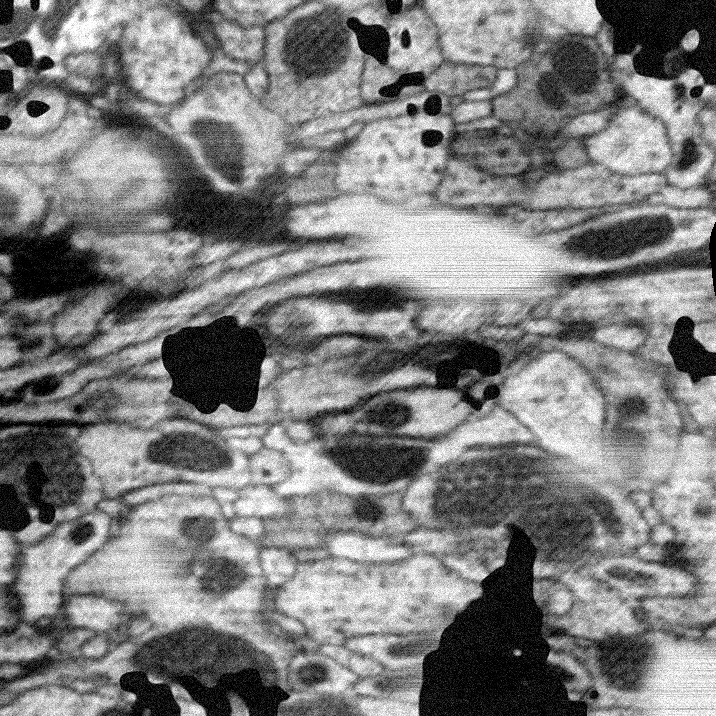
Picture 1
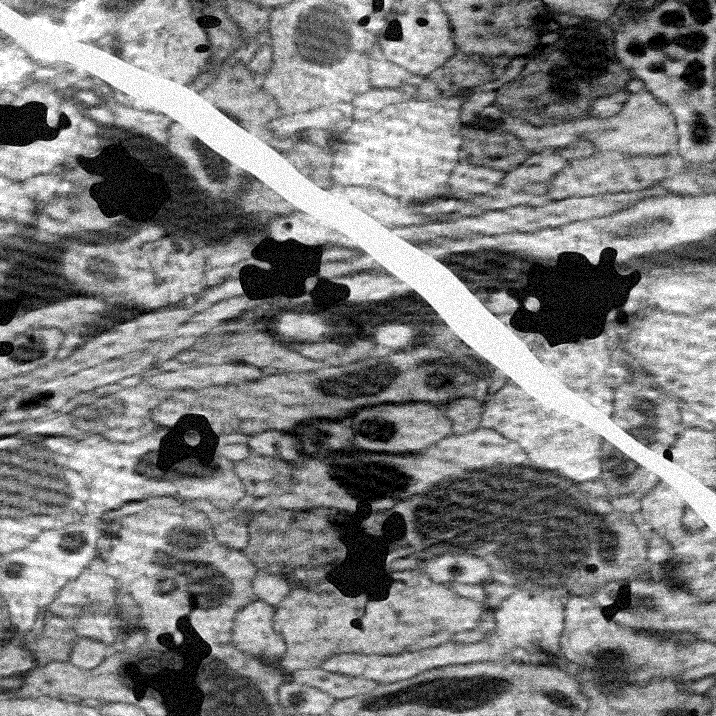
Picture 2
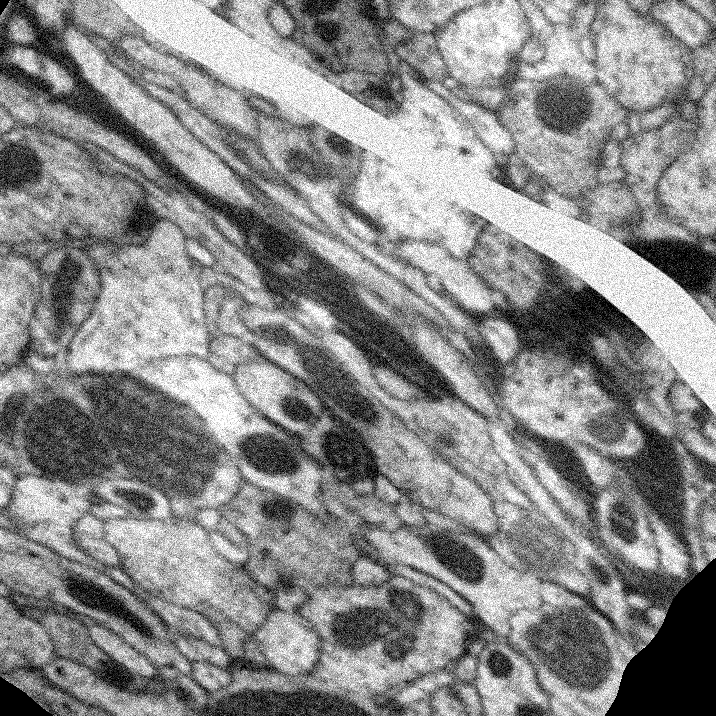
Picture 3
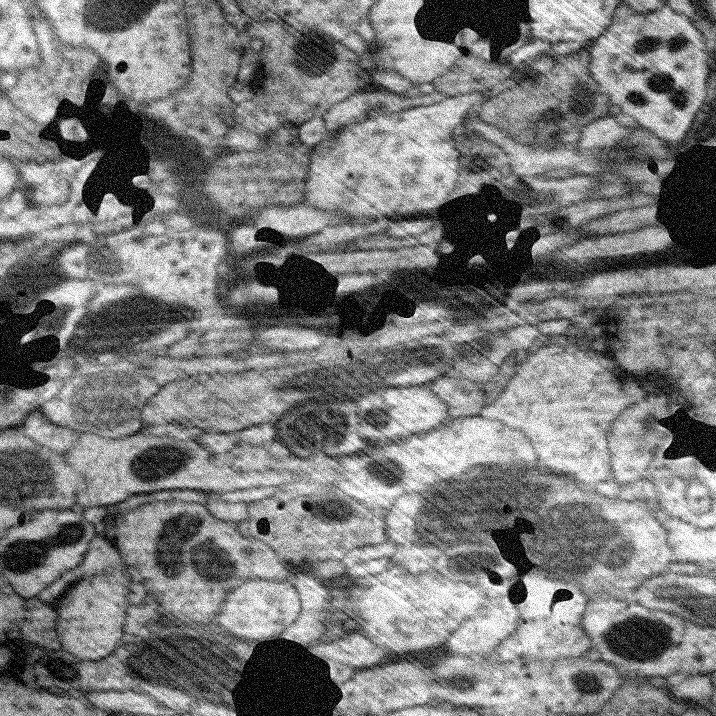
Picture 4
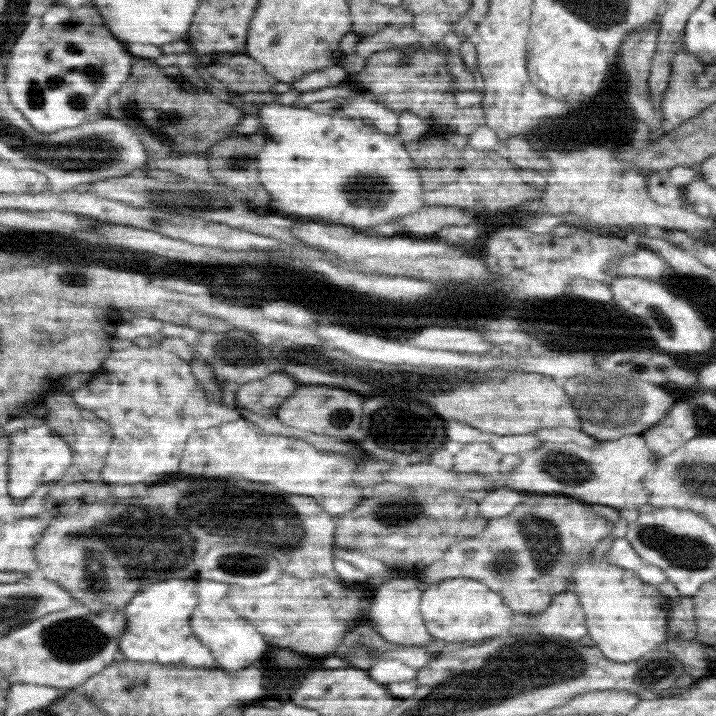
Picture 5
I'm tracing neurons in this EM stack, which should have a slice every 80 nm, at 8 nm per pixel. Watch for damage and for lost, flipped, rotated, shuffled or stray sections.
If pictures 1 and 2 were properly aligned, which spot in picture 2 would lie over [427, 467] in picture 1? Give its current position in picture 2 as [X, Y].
[416, 483]

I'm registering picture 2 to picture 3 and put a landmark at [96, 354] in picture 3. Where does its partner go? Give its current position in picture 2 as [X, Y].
[574, 469]

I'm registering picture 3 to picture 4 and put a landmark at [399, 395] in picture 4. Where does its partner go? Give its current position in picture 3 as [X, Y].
[292, 383]

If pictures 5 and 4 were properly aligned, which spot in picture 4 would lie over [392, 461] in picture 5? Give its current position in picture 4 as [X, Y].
[323, 461]

